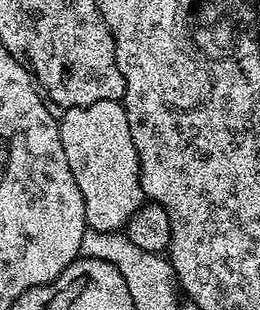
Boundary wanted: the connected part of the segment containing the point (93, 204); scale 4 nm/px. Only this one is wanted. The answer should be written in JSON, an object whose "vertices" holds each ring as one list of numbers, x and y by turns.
{"vertices":[[103,101,66,109,59,122,62,151,66,151,70,175,74,175,78,191,82,191,88,229,103,233,123,230,134,211,146,201,140,182,138,151,134,151,134,139,130,139,130,123,123,104]]}

